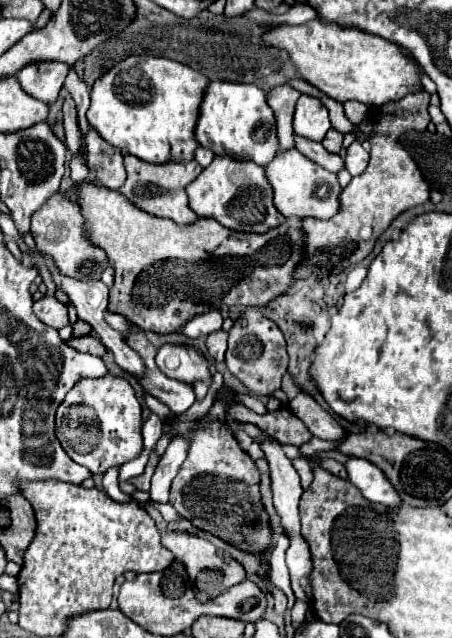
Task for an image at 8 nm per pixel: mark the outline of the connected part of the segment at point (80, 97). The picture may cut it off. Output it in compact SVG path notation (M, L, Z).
M70 66L70 72L66 76L66 82L64 82L64 90L70 92L70 96L74 98L76 102L76 108L78 108L78 124L82 126L82 134L88 130L88 120L86 120L86 110L88 110L88 104L90 104L90 90L88 86L78 78L74 66Z

